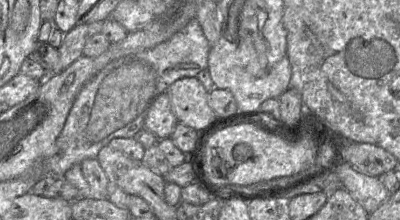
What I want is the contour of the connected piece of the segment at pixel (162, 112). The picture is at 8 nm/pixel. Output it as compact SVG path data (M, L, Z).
M163 92L151 104L144 120L144 128L160 140L169 138L177 124L178 120L172 111L170 98L167 92Z

